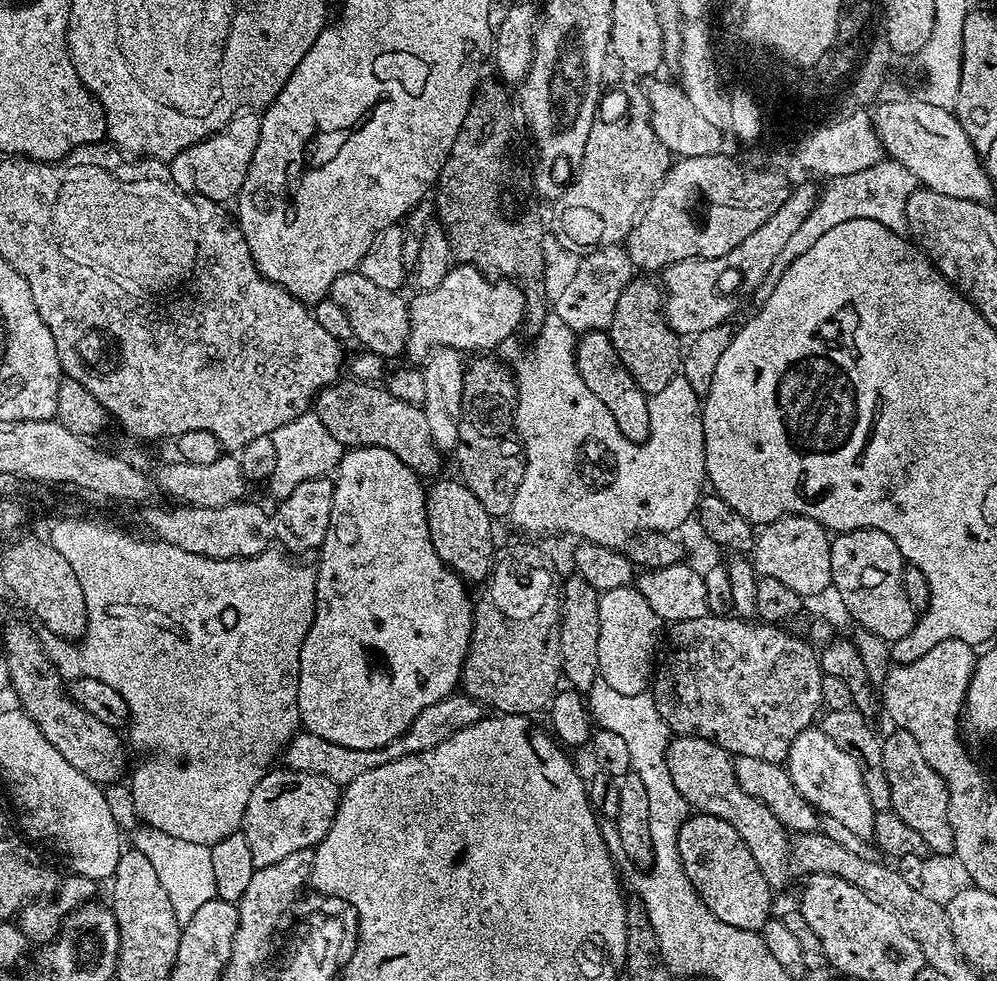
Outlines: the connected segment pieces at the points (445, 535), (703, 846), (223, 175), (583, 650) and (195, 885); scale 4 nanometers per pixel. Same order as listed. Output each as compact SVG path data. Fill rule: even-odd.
M459 479L439 480L432 482L437 482L437 484L427 485L424 497L430 542L438 558L442 558L445 566L452 569L461 580L465 582L487 581L494 567L493 517L489 516L486 510L482 510L482 502L478 502L478 498L474 498L474 494L470 494L468 487Z
M689 815L678 830L678 854L686 878L702 898L702 902L726 926L738 926L738 930L760 932L773 919L772 896L774 889L768 885L754 854L738 838L738 830L730 822L722 822L717 816Z
M250 108L237 112L214 135L180 151L168 164L171 183L188 195L204 196L219 204L235 199L245 181L261 133L261 115L254 112Z
M575 574L569 575L568 581L563 581L560 590L560 619L558 631L554 637L558 645L560 670L565 681L568 680L573 689L581 694L588 694L591 688L597 686L599 677L598 638L599 638L599 600L601 593L597 592L590 582Z
M147 826L137 827L134 837L135 848L146 856L150 866L154 866L158 882L162 882L162 890L170 894L170 906L174 906L174 914L181 925L184 925L204 903L217 899L212 850L209 845L182 842L182 838L170 838L170 834L162 834L162 830Z

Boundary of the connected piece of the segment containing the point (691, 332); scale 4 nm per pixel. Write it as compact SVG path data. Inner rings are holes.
M720 258L683 260L663 269L662 288L666 293L666 319L673 332L684 338L692 338L697 333L727 325L727 320L736 312L737 297L722 292L718 286L721 275Z

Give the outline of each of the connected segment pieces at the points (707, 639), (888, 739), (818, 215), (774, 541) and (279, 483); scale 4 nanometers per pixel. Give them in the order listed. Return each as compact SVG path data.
M709 614L702 618L678 620L667 629L668 653L663 653L658 667L651 679L650 695L654 698L654 706L658 706L658 714L668 724L669 733L676 736L697 736L714 742L722 750L726 750L733 757L762 758L762 762L784 764L788 759L790 746L802 730L813 727L814 721L821 715L824 695L822 694L822 678L824 673L820 670L820 658L817 649L812 649L800 636L791 636L784 632L783 627L765 624L763 622L749 622L740 619L735 614Z
M896 728L893 736L885 735L882 746L882 766L886 770L886 780L890 782L892 807L898 818L902 818L915 833L924 839L929 853L934 856L955 853L954 830L950 826L950 798L946 782L926 762L926 754L922 754L922 746L918 746L914 734L905 728Z
M855 174L833 179L828 185L830 186L825 191L823 189L819 193L814 208L806 216L806 220L789 237L789 241L781 249L781 253L774 258L771 267L766 272L766 280L778 281L779 278L782 278L786 270L792 268L795 258L806 254L814 243L818 242L827 231L834 230L839 223L870 220L887 226L892 232L901 233L903 231L906 224L904 210L906 202L909 200L909 196L904 196L904 192L868 192L868 176L856 176Z
M786 514L759 529L750 559L757 577L775 578L803 598L832 586L831 549L832 540L827 528L805 516Z
M312 410L303 412L301 416L294 418L294 422L286 422L286 426L278 426L278 430L274 430L271 437L274 442L275 461L270 487L276 498L289 496L302 482L335 473L346 451L338 438L334 438L330 430L322 426Z

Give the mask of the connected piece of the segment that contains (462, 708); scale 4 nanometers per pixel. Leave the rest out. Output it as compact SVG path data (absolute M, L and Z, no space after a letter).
M453 694L447 696L444 700L434 702L434 706L426 706L426 710L422 710L422 714L418 714L418 718L414 718L414 722L410 722L407 730L398 738L394 738L394 742L390 742L384 748L350 750L346 746L326 742L326 738L318 738L318 734L300 730L284 749L282 760L289 768L299 772L322 774L322 778L330 778L330 782L343 786L354 782L354 778L360 777L361 774L366 774L366 770L374 770L374 766L382 766L386 762L410 754L434 750L434 746L438 746L442 742L446 742L446 738L458 734L458 730L483 720L485 715L485 705L478 703L477 700L470 699L469 696Z

